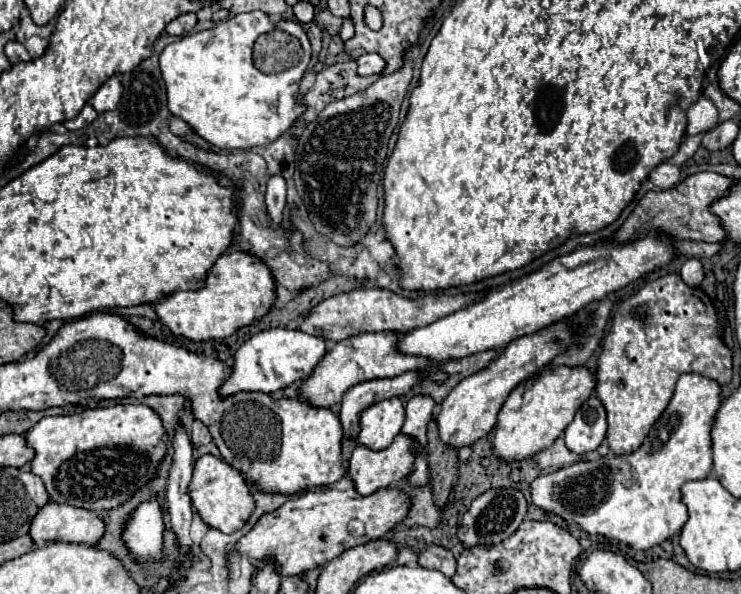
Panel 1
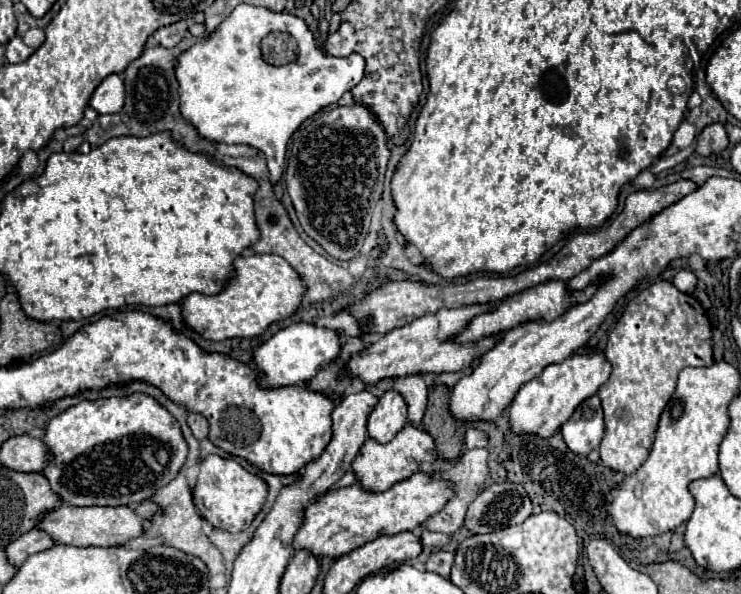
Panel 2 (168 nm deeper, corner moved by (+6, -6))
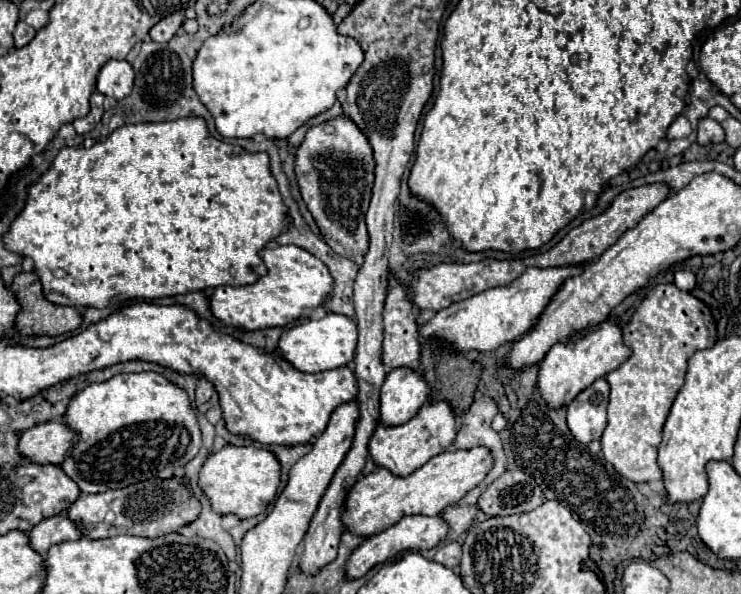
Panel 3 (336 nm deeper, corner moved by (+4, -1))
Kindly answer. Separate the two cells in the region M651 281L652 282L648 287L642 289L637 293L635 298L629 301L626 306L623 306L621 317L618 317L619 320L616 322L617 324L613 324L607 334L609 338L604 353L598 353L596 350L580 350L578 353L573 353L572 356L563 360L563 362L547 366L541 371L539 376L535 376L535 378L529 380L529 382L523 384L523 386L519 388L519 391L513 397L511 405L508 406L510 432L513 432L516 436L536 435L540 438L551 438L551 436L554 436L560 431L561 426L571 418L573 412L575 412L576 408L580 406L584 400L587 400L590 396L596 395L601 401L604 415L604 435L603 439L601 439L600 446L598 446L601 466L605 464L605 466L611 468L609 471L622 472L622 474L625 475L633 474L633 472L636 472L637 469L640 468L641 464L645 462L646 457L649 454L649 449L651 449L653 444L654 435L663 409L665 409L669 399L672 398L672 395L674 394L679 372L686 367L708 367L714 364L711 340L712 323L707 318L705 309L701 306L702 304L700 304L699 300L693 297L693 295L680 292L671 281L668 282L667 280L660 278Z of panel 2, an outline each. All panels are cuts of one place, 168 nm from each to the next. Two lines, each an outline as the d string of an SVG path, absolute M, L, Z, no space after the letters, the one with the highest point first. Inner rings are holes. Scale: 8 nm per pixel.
M656 278L655 280L651 280L651 284L642 289L635 298L629 301L626 306L623 306L623 311L621 317L618 317L617 324L613 324L610 329L607 340L607 345L605 346L604 356L605 359L609 361L611 364L611 374L607 379L605 384L602 384L598 391L596 392L596 396L599 397L603 409L604 415L604 435L603 439L601 439L600 446L598 446L598 452L600 454L600 464L603 466L609 466L611 468L609 471L614 472L622 472L622 474L629 475L636 472L638 468L640 468L641 464L645 462L647 455L649 454L649 449L653 444L654 435L656 432L656 428L659 423L660 416L663 412L663 409L667 406L669 399L672 398L674 394L676 382L678 380L678 374L686 367L708 367L714 364L713 359L713 348L712 348L712 323L707 318L705 314L704 307L701 306L699 300L693 295L685 294L680 292L675 285L672 284L671 281L663 280L660 278Z
M580 350L563 362L551 364L539 376L523 384L508 406L510 432L516 436L536 435L551 438L561 426L571 418L576 408L590 396L596 395L598 388L607 382L611 374L611 364L604 353L596 350Z

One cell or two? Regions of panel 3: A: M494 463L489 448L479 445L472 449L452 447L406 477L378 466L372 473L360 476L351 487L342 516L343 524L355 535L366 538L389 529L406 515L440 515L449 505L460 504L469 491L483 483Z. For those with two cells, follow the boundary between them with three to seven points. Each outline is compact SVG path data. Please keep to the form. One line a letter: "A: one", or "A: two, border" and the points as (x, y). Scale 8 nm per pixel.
A: one

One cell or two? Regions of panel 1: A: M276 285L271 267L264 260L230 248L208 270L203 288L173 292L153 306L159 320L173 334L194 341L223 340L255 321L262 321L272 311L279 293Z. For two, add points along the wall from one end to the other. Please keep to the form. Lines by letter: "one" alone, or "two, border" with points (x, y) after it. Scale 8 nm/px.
A: one

